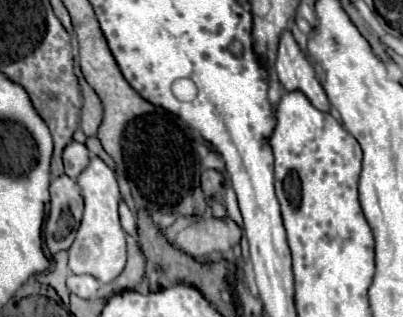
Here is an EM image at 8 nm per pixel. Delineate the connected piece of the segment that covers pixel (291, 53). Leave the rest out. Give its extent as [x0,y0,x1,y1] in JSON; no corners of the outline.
[276,31,330,111]

